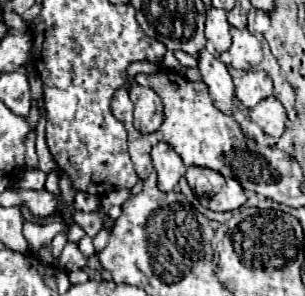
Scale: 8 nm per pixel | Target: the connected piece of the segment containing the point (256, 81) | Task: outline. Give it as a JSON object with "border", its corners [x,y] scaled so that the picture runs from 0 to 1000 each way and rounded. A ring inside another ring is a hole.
{"border":[[[820,236],[793,257],[774,291],[774,331],[807,358],[833,365],[852,338],[892,324],[892,270],[866,236]]]}

